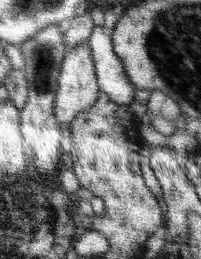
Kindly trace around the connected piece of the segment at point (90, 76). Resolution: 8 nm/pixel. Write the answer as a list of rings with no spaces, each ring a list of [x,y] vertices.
[[[87,42],[65,55],[54,97],[54,119],[68,126],[78,113],[90,109],[100,97],[92,50]]]

